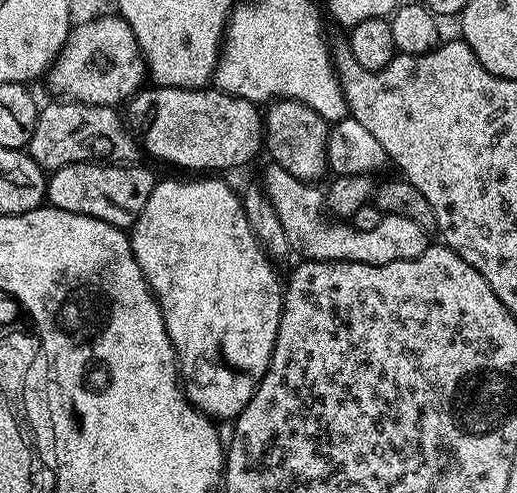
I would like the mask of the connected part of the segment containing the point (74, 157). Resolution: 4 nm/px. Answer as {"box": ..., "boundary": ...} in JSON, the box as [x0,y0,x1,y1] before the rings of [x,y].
{"box":[27,101,139,172],"boundary":[[[53,101],[37,112],[35,133],[31,133],[27,153],[46,172],[58,171],[68,163],[84,163],[87,156],[93,161],[112,161],[124,164],[133,161],[139,151],[139,143],[129,136],[121,124],[120,110],[108,107],[94,107],[76,101]]]}

